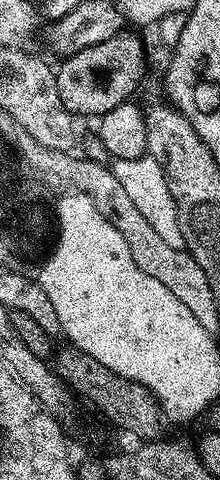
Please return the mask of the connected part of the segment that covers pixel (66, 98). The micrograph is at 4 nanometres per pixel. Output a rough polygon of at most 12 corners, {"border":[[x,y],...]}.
{"border":[[125,29],[55,68],[62,105],[99,117],[133,98],[144,43]]}

